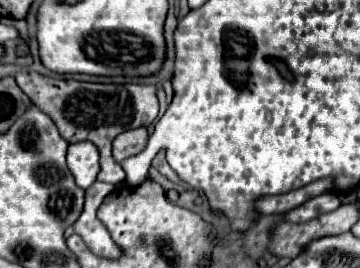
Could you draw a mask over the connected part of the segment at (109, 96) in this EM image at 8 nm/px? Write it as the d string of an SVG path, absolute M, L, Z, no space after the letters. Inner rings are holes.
M22 71L16 75L18 87L32 99L32 103L50 115L56 123L60 135L68 141L68 135L86 135L100 151L100 173L98 181L120 183L124 179L122 167L112 159L112 139L118 133L136 129L140 125L150 125L158 117L156 89L142 85L102 85L102 83L82 83L68 79L44 77L34 71Z

